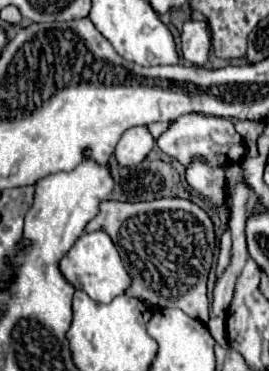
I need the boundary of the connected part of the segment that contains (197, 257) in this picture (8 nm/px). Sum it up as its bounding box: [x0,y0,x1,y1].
[85,199,216,323]

